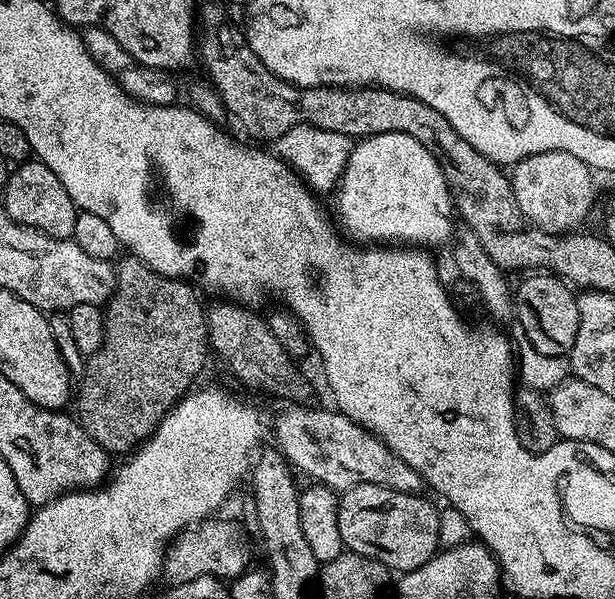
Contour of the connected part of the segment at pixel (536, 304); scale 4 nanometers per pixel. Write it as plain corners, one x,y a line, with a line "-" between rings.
536,271
525,277
528,278
514,289
515,320
519,329
526,331
526,339
530,339
542,355
564,357
571,354
574,339
578,339
580,322
577,294
561,278
548,271

